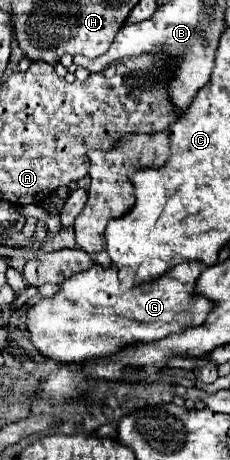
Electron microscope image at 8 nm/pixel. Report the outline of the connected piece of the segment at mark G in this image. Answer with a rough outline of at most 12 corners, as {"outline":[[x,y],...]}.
{"outline":[[197,261],[121,295],[93,265],[27,307],[41,357],[81,363],[201,325]]}

